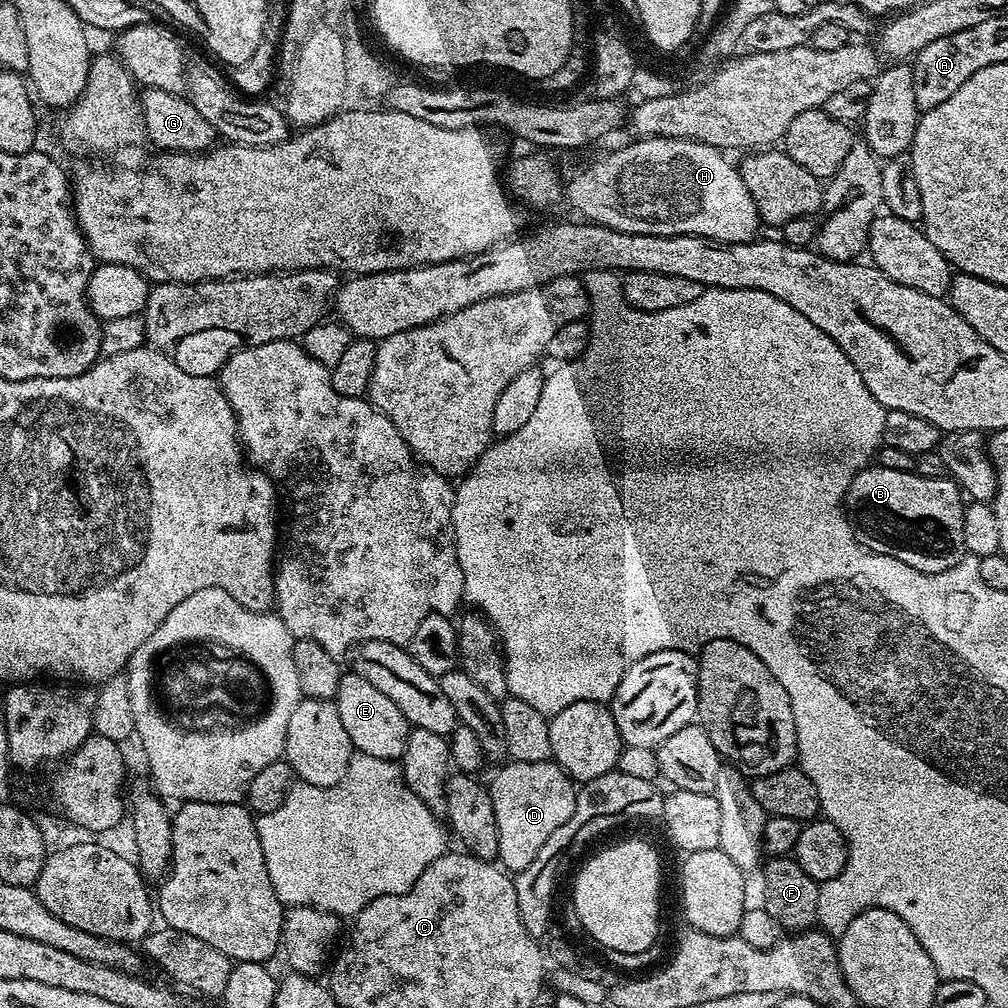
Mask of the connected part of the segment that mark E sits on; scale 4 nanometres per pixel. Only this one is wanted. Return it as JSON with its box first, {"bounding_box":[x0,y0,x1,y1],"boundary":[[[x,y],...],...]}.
{"bounding_box":[334,670,410,761],"boundary":[[[355,670],[349,671],[349,676],[348,673],[341,675],[334,703],[355,751],[365,752],[374,758],[399,761],[406,750],[410,725],[402,710],[398,710],[398,706],[394,706],[378,686],[370,686],[370,682]]]}

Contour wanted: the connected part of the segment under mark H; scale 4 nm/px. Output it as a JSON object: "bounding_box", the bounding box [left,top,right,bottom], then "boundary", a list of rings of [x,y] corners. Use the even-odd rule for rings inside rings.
{"bounding_box":[566,136,762,244],"boundary":[[[646,136],[643,138],[633,139],[633,144],[628,144],[625,148],[620,148],[617,152],[604,152],[597,160],[592,160],[585,166],[581,172],[576,172],[572,176],[572,181],[567,181],[566,196],[568,192],[568,200],[581,212],[585,221],[601,224],[607,228],[613,228],[619,232],[626,234],[646,234],[647,236],[705,236],[706,238],[714,238],[721,240],[727,244],[737,244],[738,242],[746,242],[753,239],[757,235],[756,232],[762,228],[762,221],[758,210],[754,206],[754,198],[750,198],[750,194],[746,190],[746,186],[740,177],[739,167],[735,163],[731,164],[727,160],[725,153],[719,148],[712,148],[710,145],[703,144],[702,141],[680,139],[678,137],[668,136]]]}

